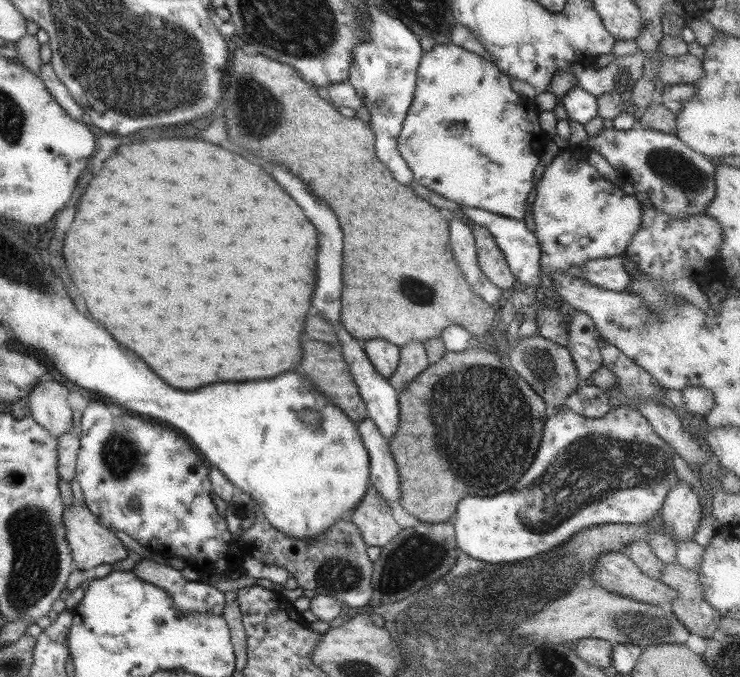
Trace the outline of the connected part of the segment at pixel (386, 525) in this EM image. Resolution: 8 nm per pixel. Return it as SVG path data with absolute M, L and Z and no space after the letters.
M372 485L368 487L362 503L347 518L361 530L368 547L386 546L401 529L394 519L390 504Z

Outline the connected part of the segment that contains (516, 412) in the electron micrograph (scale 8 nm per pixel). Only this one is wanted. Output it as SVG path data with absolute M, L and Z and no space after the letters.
M478 347L472 350L465 350L464 352L450 352L447 353L434 364L429 365L426 370L423 370L412 382L410 382L406 390L399 393L399 407L400 407L400 424L396 435L392 437L389 442L390 452L396 462L398 470L398 478L402 484L403 492L400 495L399 504L416 519L422 522L450 522L448 518L456 512L456 504L464 498L464 496L495 496L500 492L506 492L510 486L514 486L522 474L530 468L538 446L542 442L542 432L548 417L550 415L548 404L545 400L533 391L533 388L512 368L507 361L500 358L497 350L490 350L490 348Z

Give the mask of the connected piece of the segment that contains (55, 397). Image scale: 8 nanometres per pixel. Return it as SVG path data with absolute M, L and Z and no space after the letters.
M50 376L41 380L28 396L30 415L56 439L73 428L68 394L68 388L64 388L56 376Z

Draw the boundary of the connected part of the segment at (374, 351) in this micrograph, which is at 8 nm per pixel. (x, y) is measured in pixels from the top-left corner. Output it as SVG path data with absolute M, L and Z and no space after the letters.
M373 338L363 342L366 356L370 359L378 374L390 378L400 364L401 348L380 338Z

